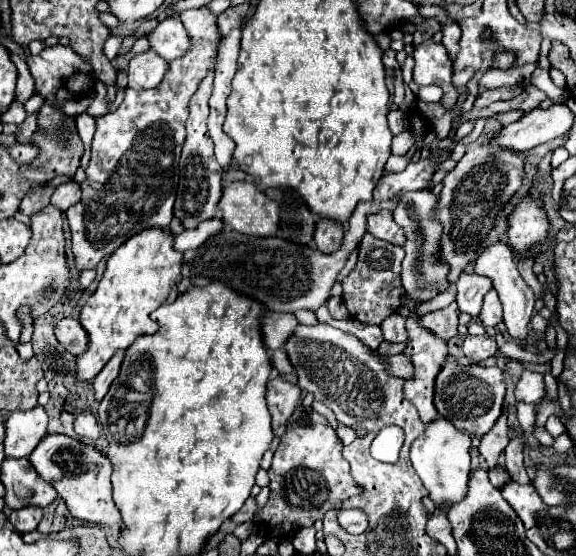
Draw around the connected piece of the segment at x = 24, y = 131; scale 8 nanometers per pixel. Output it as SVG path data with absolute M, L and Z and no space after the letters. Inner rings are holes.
M33 114L33 116L27 116L27 118L25 118L25 122L23 122L23 124L19 126L19 130L17 130L17 140L19 140L21 144L29 144L29 140L31 140L31 136L33 136L35 128L37 128L35 114Z

